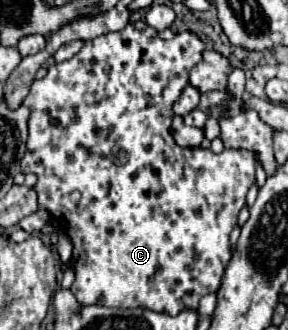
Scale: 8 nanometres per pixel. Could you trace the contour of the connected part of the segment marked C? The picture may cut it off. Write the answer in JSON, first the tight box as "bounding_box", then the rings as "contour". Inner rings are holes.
{"bounding_box":[22,20,254,314],"contour":[[[138,20],[128,24],[124,30],[102,34],[96,40],[88,40],[84,48],[70,58],[68,62],[60,62],[48,68],[48,76],[44,80],[36,80],[30,88],[30,94],[26,96],[24,104],[32,108],[30,114],[30,136],[28,136],[28,150],[22,158],[22,172],[34,172],[38,174],[36,192],[38,192],[38,204],[40,208],[46,208],[62,226],[66,228],[66,234],[70,236],[74,244],[72,254],[72,266],[76,272],[76,280],[72,284],[72,294],[76,296],[82,306],[86,304],[98,304],[98,306],[110,306],[110,308],[148,308],[154,312],[166,312],[166,314],[178,314],[184,308],[198,308],[198,302],[204,294],[216,292],[224,274],[224,266],[228,264],[232,252],[230,252],[230,232],[238,222],[238,212],[246,202],[246,192],[254,184],[254,156],[248,150],[232,150],[226,148],[220,154],[214,154],[212,150],[204,148],[180,148],[172,134],[170,134],[170,122],[172,122],[172,104],[182,94],[184,86],[188,84],[190,68],[196,66],[202,60],[204,42],[196,32],[180,32],[172,40],[158,38],[158,32],[150,28],[146,22]],[[72,192],[78,192],[80,198],[72,200]]]}

